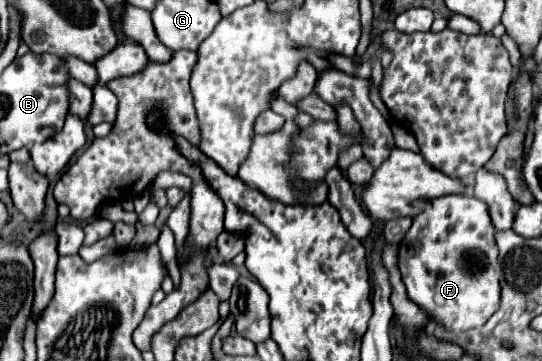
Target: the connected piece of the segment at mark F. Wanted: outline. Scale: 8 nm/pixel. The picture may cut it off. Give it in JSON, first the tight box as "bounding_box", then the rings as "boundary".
{"bounding_box":[398,194,500,332],"boundary":[[[468,194],[416,200],[420,210],[398,248],[398,268],[408,298],[448,332],[480,328],[500,306],[498,248],[488,204]]]}

